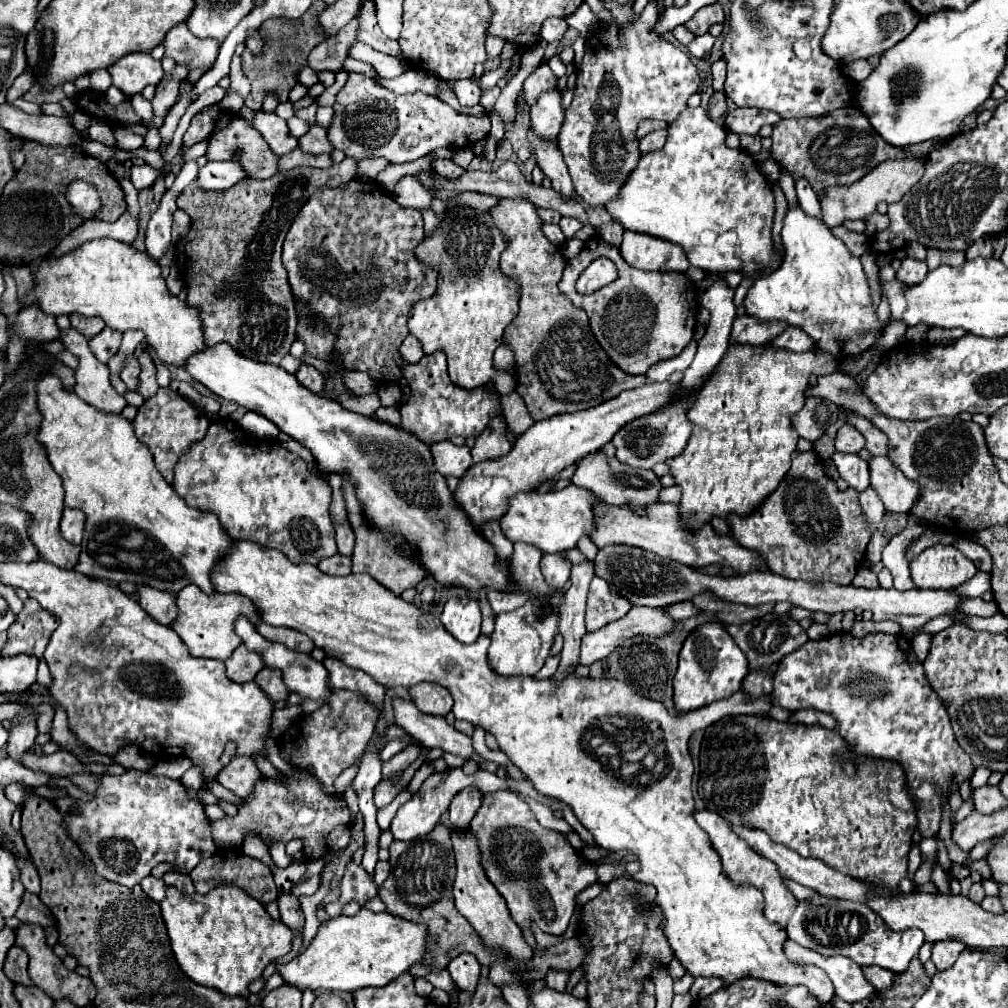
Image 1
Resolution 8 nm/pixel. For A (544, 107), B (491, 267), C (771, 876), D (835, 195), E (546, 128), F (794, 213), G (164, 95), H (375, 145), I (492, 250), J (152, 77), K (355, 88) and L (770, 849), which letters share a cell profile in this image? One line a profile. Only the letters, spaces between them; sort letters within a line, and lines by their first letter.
A E
B I
C
D
F
G
H K
J
L

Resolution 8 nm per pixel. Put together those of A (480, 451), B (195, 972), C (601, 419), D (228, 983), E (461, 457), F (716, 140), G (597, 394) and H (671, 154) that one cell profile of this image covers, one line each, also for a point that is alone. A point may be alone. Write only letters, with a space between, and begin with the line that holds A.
A
B D
C
E
F H
G

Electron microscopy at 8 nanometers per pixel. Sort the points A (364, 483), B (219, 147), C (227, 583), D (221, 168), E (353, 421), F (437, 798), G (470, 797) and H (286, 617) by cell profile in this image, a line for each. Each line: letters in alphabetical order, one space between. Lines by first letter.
A E
B
C H
D
F
G

